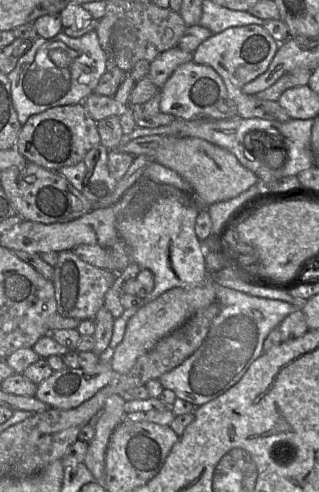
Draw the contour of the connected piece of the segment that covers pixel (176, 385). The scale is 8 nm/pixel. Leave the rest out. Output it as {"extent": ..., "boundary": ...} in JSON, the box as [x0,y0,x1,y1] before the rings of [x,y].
{"extent":[159,284,297,407],"boundary":[[[215,284],[216,289],[216,301],[220,304],[220,312],[219,314],[214,318],[211,327],[209,329],[209,332],[204,339],[201,346],[191,355],[189,356],[181,365],[177,366],[176,368],[172,369],[171,371],[164,373],[159,377],[159,382],[162,385],[164,389],[171,390],[175,393],[175,395],[184,401],[187,401],[188,403],[191,403],[195,407],[199,407],[218,396],[222,395],[224,392],[226,392],[229,388],[231,388],[233,385],[235,385],[245,374],[245,372],[248,370],[249,366],[262,355],[263,353],[263,343],[266,337],[269,335],[269,333],[275,329],[279,328],[280,323],[283,321],[285,317],[287,317],[289,314],[293,313],[297,309],[295,306],[291,305],[290,303],[281,301],[281,300],[272,300],[267,298],[259,298],[251,295],[247,295],[245,293],[222,287],[218,284]]]}

